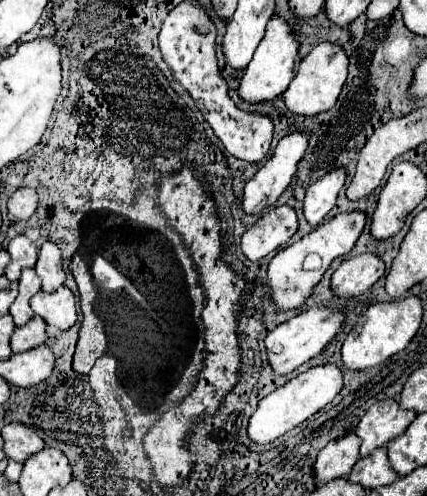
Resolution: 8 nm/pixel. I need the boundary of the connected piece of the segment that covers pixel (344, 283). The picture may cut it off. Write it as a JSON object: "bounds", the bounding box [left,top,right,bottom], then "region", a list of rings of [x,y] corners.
{"bounds":[331,254,385,300],"region":[[[361,254],[347,262],[341,262],[331,278],[333,294],[343,300],[357,298],[367,292],[383,276],[383,272],[385,264],[373,254]]]}

